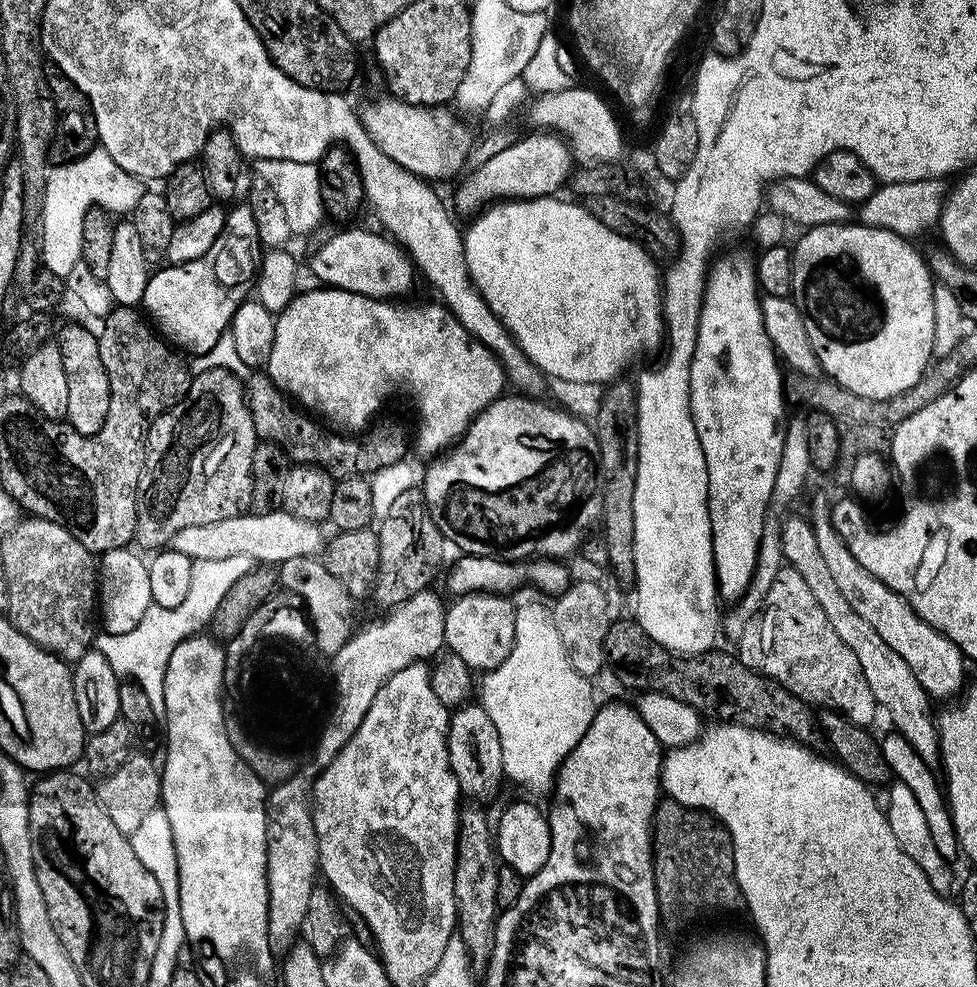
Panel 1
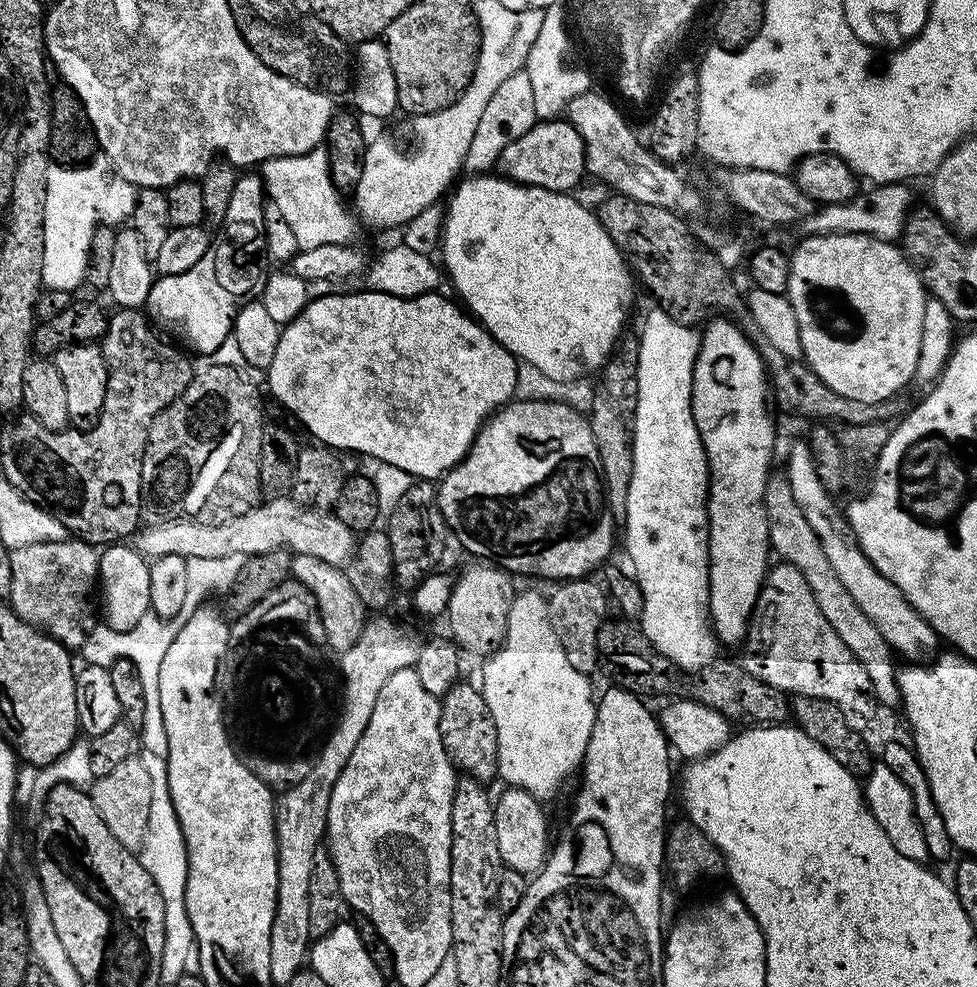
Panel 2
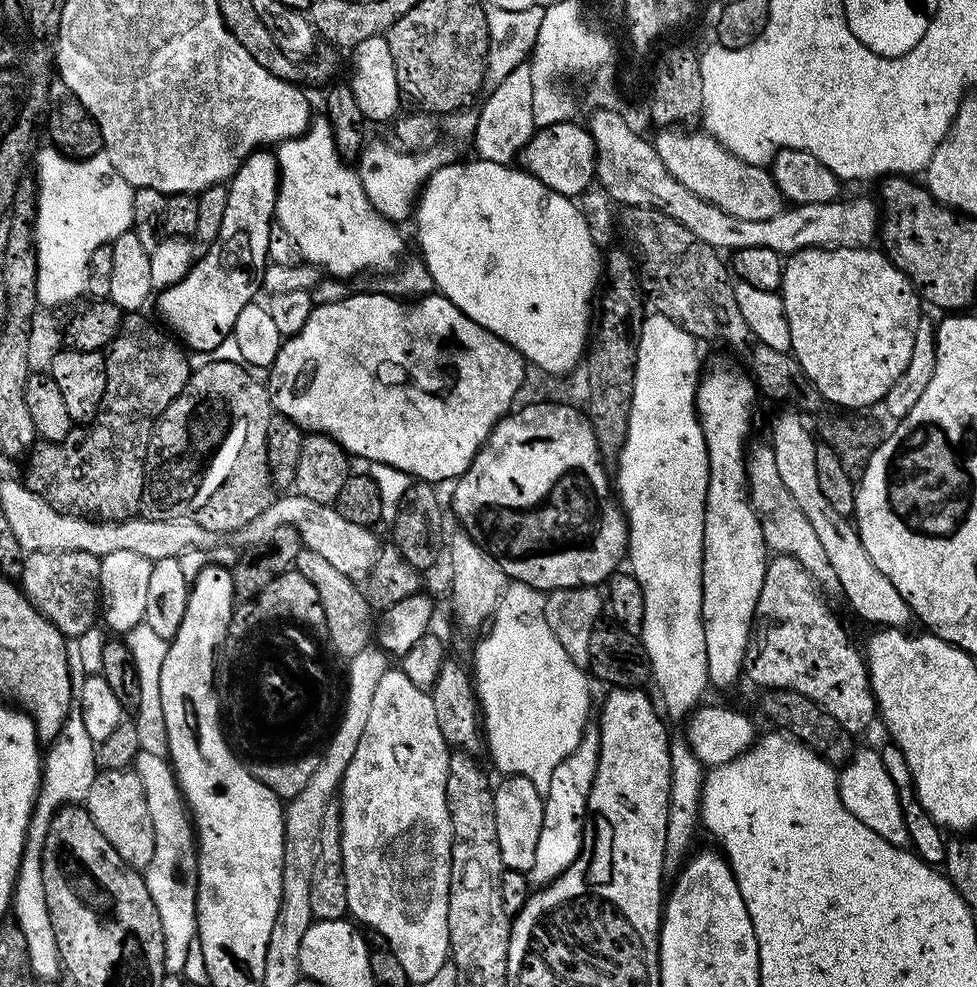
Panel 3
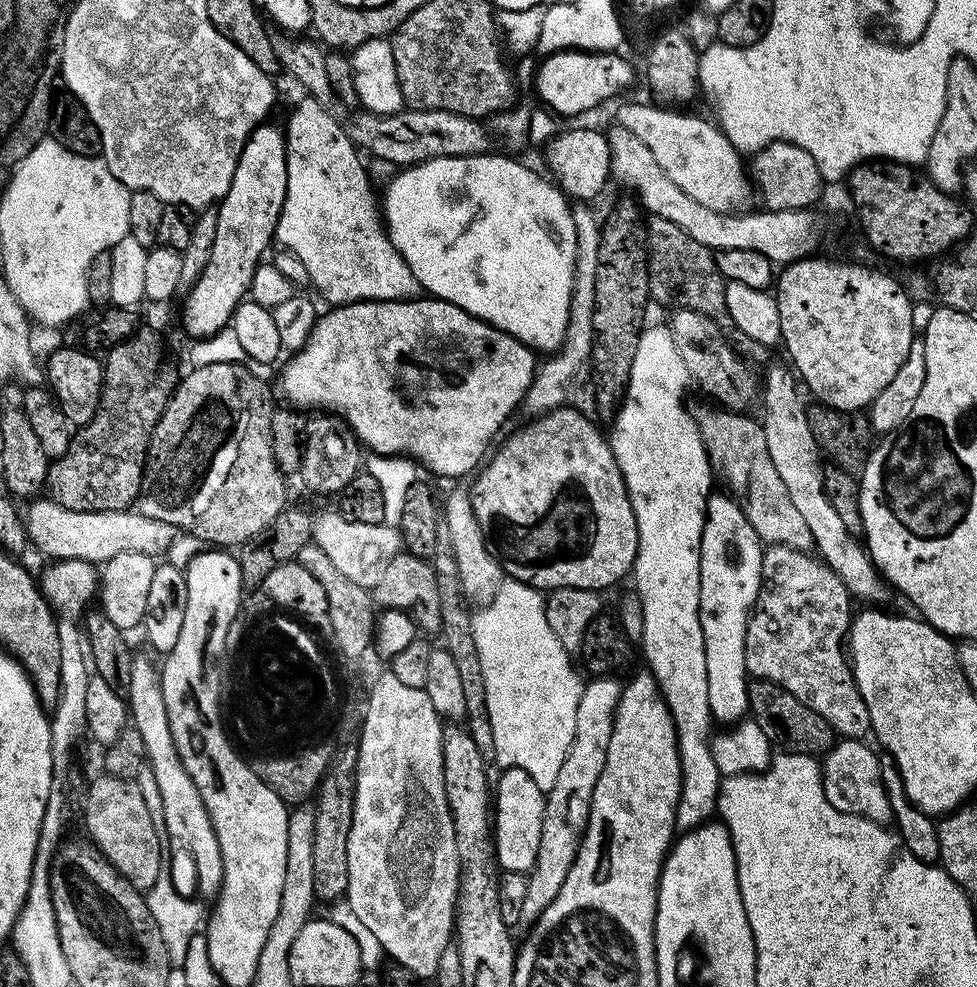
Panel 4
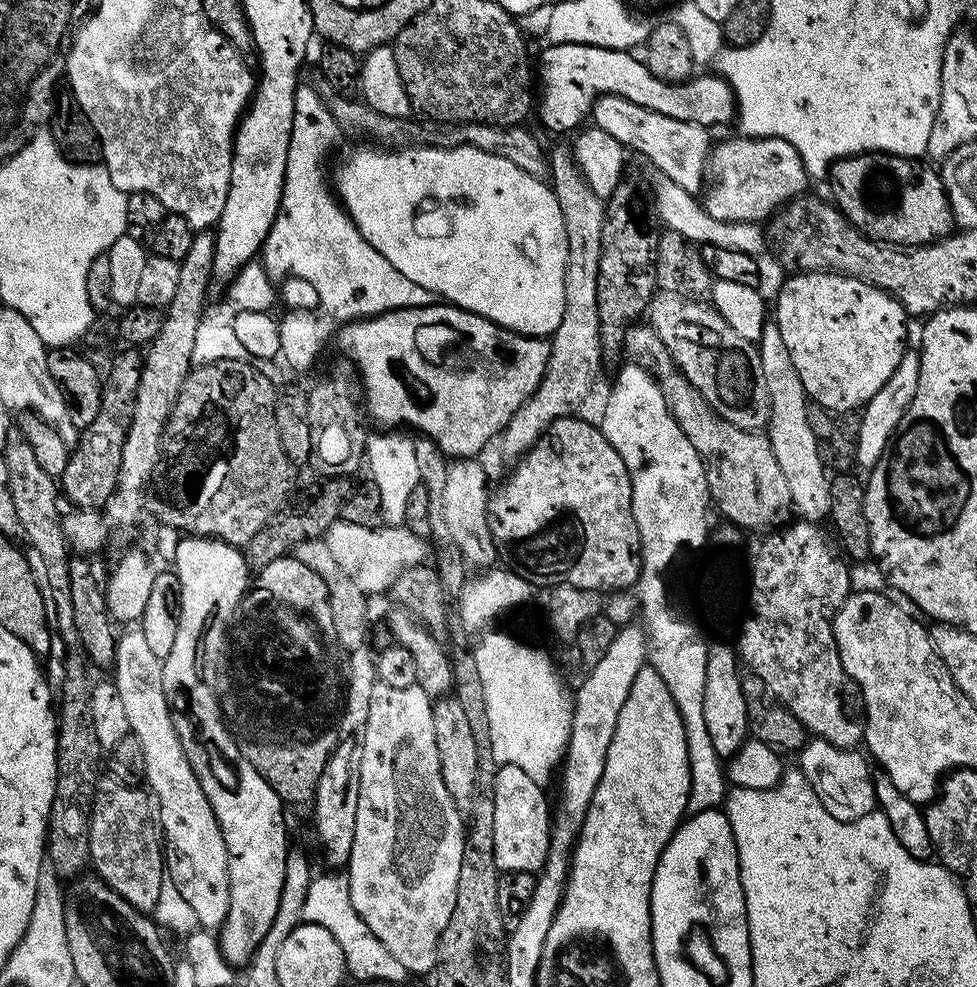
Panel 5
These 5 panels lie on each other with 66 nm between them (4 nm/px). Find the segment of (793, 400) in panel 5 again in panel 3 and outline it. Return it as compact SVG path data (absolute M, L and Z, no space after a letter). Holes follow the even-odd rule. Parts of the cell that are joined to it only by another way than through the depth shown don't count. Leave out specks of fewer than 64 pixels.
M787 410L776 420L772 428L770 443L774 450L774 459L778 462L778 471L782 483L790 489L794 502L806 514L810 526L818 533L818 539L830 561L834 574L838 574L840 592L848 599L848 604L864 620L876 624L872 626L904 626L910 620L910 609L904 601L904 596L894 590L894 582L874 566L870 554L866 554L866 546L862 546L862 538L856 532L855 523L849 517L838 514L830 502L822 494L818 486L818 470L814 466L814 450L817 441L812 440L808 428L799 420L801 417L795 411Z

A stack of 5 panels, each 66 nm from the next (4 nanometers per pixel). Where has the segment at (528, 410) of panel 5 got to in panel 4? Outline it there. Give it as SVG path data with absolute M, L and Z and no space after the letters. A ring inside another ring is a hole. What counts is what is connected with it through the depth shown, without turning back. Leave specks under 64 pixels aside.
M584 202L577 203L575 207L571 209L572 217L574 218L574 226L576 227L576 265L574 266L574 286L572 287L572 297L570 298L570 318L568 319L568 325L566 326L566 334L564 335L564 342L560 345L559 349L547 357L548 360L539 365L534 374L534 378L530 382L530 386L526 390L524 395L524 403L522 405L522 412L525 412L525 417L535 418L537 416L544 416L547 412L553 412L555 408L565 407L589 383L590 373L592 370L592 331L594 330L594 278L598 278L598 242L600 241L600 226L601 221L596 220L596 216L591 212L589 205Z

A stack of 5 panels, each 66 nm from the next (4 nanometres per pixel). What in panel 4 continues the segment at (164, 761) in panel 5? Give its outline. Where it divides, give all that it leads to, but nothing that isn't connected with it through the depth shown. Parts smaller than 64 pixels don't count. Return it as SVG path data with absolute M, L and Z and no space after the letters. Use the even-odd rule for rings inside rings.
M137 655L130 666L126 707L131 723L138 733L142 734L142 740L146 743L145 759L148 761L149 771L152 770L158 790L162 806L162 830L166 837L167 851L169 848L172 856L170 870L177 877L194 875L199 892L208 898L215 897L220 891L222 880L221 848L218 846L217 835L214 834L202 796L190 774L186 773L186 768L182 766L180 755L174 746L166 714L166 702L162 698L160 672L157 665L155 668L144 656Z

